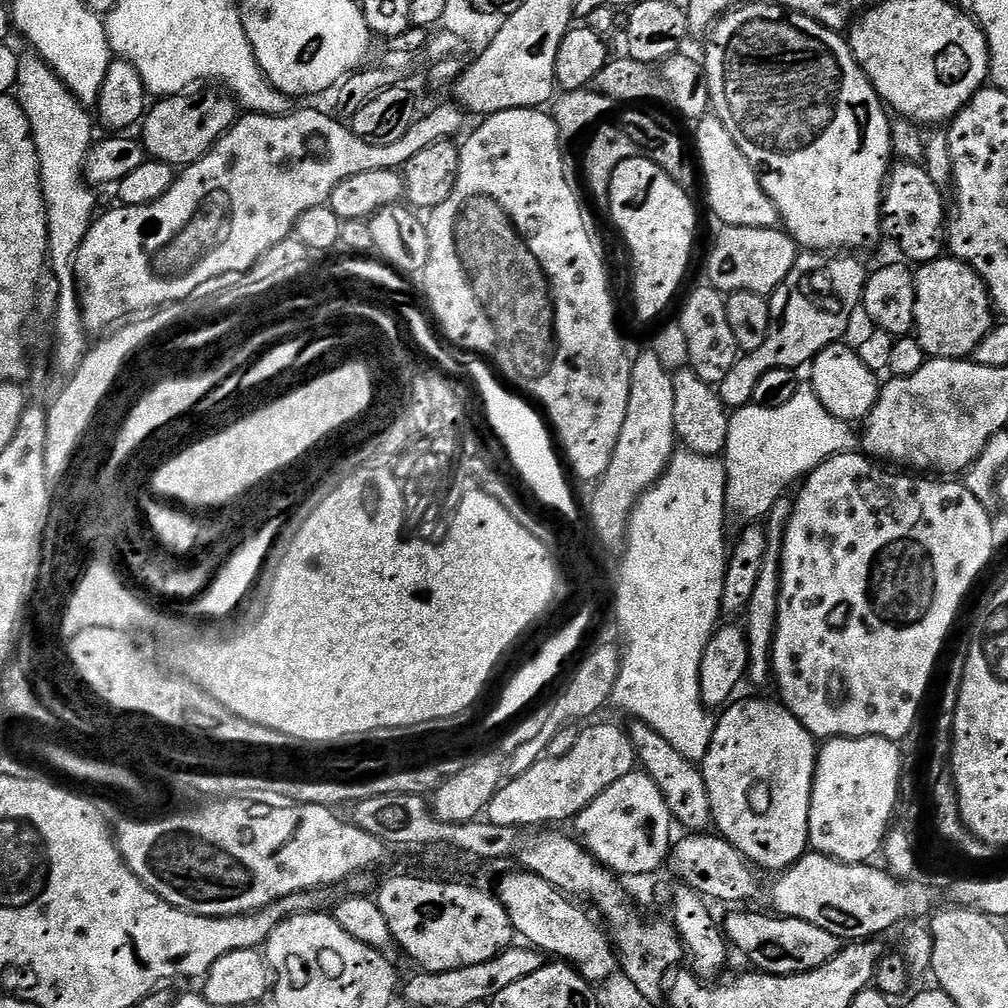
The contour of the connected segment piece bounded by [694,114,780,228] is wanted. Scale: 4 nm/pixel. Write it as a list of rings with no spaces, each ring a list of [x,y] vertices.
[[[714,114],[703,116],[695,121],[696,152],[704,167],[704,184],[708,187],[708,204],[712,212],[724,226],[733,228],[775,228],[780,224],[780,215],[762,190],[756,172],[748,165],[748,160],[738,150],[730,130]]]

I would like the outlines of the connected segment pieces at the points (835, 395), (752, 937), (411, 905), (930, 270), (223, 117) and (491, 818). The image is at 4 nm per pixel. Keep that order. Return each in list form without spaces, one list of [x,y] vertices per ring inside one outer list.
[[[841,342],[826,346],[812,359],[810,387],[822,402],[822,406],[826,406],[830,414],[834,414],[834,418],[863,422],[867,420],[876,399],[880,397],[882,384],[881,381],[876,381],[879,380],[877,373],[871,372],[866,362],[862,362],[859,351],[855,347],[847,348],[846,345],[847,343]]]
[[[732,910],[728,921],[723,921],[724,935],[731,947],[736,948],[749,960],[753,969],[761,972],[769,972],[775,976],[793,976],[799,972],[809,972],[818,966],[822,966],[832,956],[837,956],[842,947],[842,942],[836,935],[830,934],[830,930],[822,930],[822,926],[810,926],[810,922],[777,918],[775,915],[763,916],[760,912],[740,912],[744,910]]]
[[[392,876],[380,888],[380,893],[375,893],[374,898],[382,910],[382,918],[386,918],[386,926],[390,926],[393,941],[413,960],[417,969],[425,972],[445,972],[446,970],[462,970],[462,966],[478,966],[478,962],[492,960],[500,952],[513,947],[514,929],[510,922],[510,914],[502,906],[502,902],[495,895],[483,892],[480,888],[471,888],[468,884],[443,884],[440,880],[423,880],[420,876]]]
[[[955,258],[931,260],[928,264],[919,265],[915,269],[916,301],[914,302],[914,335],[922,346],[925,357],[934,360],[963,360],[975,353],[978,342],[986,338],[986,334],[994,326],[994,309],[992,299],[988,297],[988,288],[982,278],[969,264],[963,264]]]
[[[208,86],[205,92],[189,90],[179,96],[165,96],[149,107],[143,121],[142,141],[147,155],[173,166],[198,162],[225,136],[238,119],[236,97],[220,86]]]
[[[589,723],[589,728],[581,731],[578,742],[574,742],[574,746],[568,753],[562,754],[562,758],[545,755],[524,774],[501,783],[486,809],[488,823],[516,828],[520,824],[532,824],[535,820],[571,821],[580,815],[583,808],[590,806],[590,802],[594,802],[602,790],[614,786],[618,778],[633,772],[638,761],[627,731],[616,724],[594,723]]]

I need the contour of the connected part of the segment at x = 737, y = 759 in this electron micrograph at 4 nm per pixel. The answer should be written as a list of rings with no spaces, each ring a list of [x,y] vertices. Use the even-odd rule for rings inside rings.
[[[775,699],[738,700],[729,703],[719,713],[710,750],[706,750],[706,758],[702,762],[706,790],[710,794],[712,824],[715,831],[729,840],[749,864],[765,873],[779,874],[810,848],[810,798],[816,773],[818,740]]]

